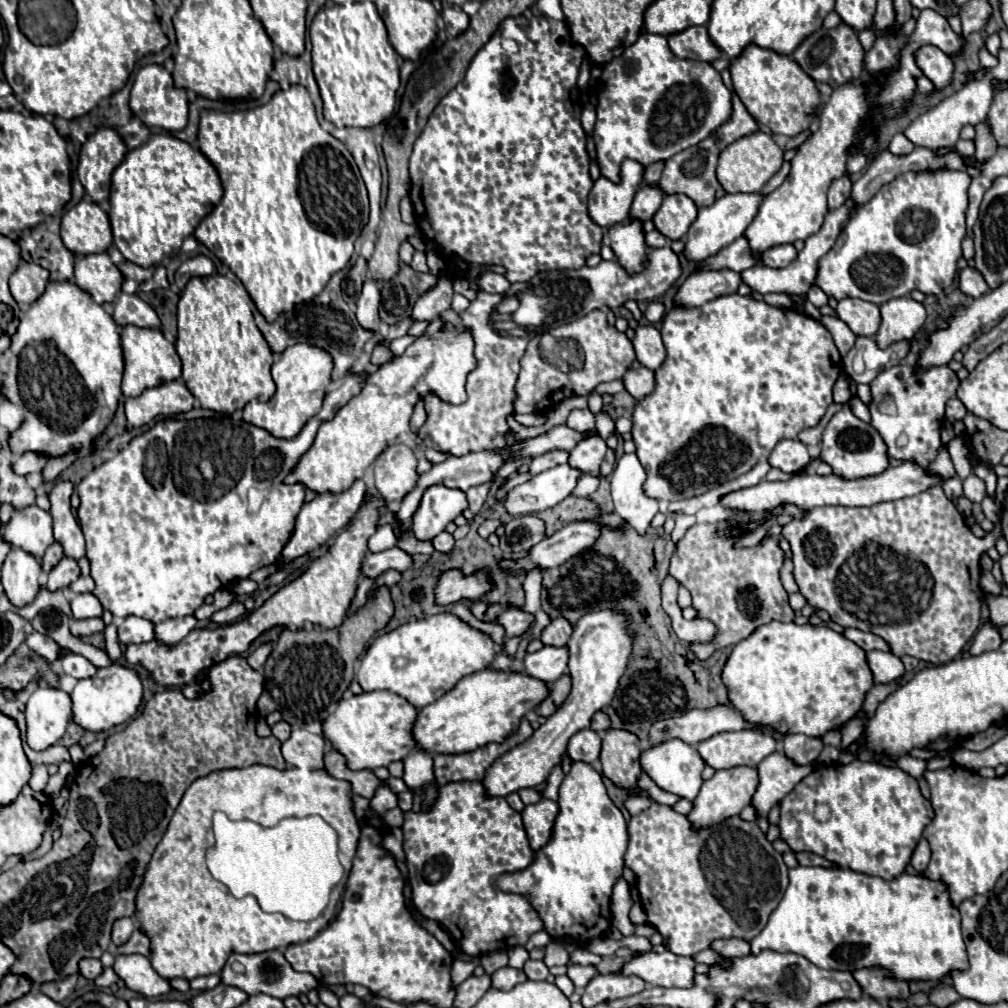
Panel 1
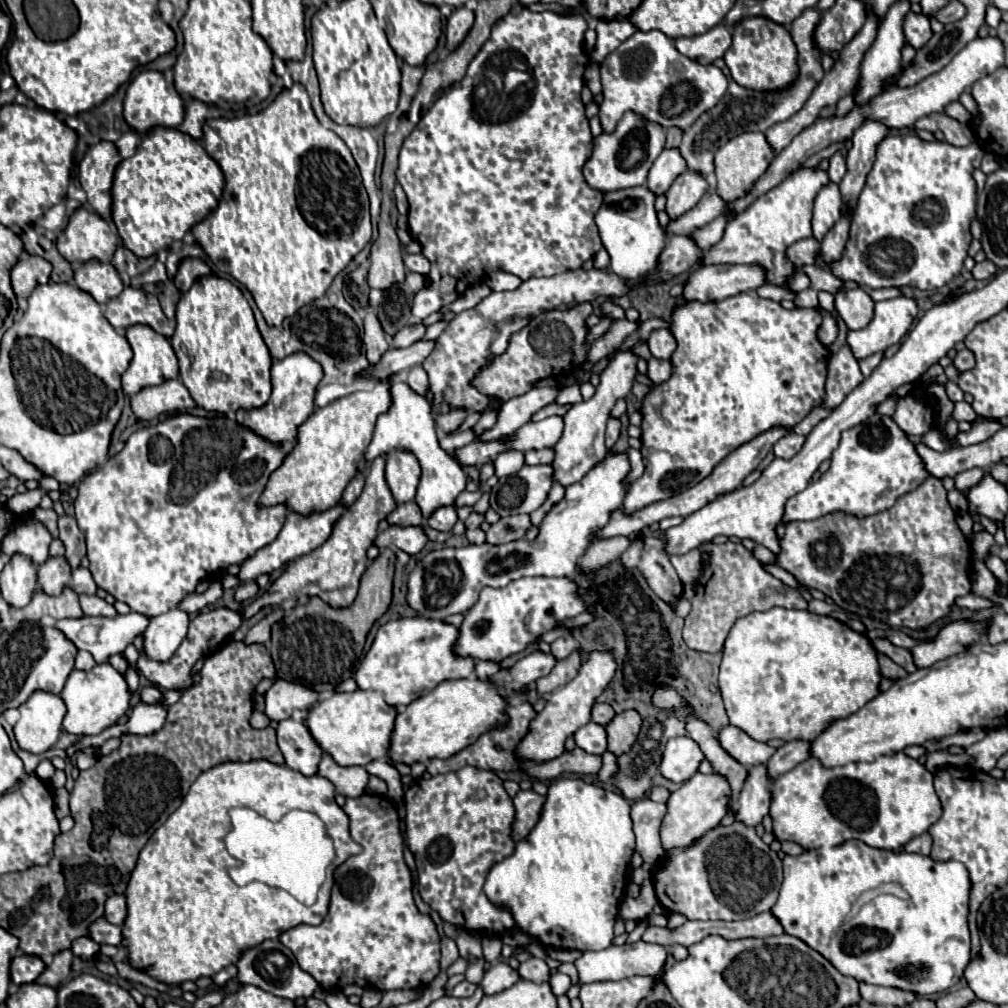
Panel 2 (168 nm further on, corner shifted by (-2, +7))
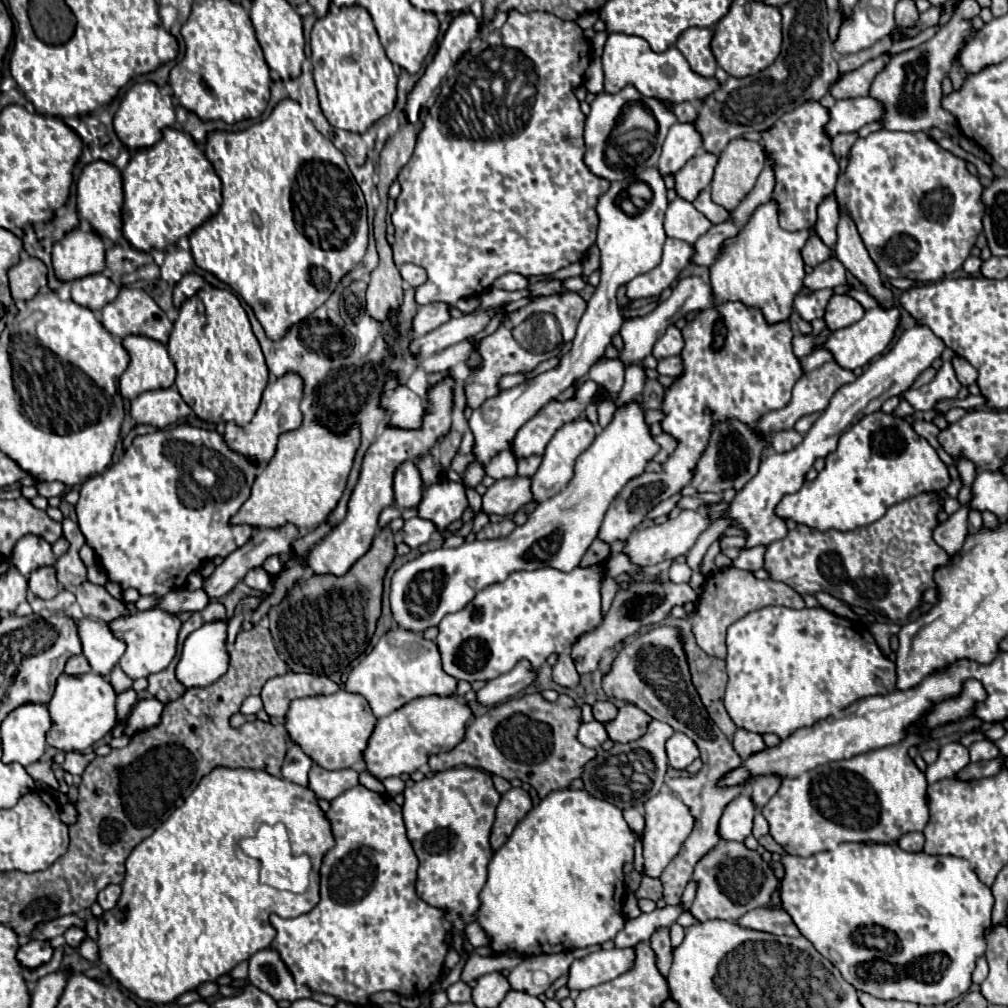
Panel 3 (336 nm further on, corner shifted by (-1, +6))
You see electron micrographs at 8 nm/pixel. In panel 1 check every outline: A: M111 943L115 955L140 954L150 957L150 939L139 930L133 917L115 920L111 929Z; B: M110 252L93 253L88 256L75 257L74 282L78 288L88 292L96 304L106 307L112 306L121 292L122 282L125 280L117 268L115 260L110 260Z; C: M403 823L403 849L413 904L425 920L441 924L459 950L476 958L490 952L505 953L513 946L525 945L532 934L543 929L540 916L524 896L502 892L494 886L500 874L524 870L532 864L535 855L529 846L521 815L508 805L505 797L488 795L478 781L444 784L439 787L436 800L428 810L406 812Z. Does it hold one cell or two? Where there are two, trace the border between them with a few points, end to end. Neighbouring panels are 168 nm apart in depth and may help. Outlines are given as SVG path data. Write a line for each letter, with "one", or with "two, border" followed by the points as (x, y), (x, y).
A: two, border (136, 926), (122, 943), (113, 946)
B: one
C: one

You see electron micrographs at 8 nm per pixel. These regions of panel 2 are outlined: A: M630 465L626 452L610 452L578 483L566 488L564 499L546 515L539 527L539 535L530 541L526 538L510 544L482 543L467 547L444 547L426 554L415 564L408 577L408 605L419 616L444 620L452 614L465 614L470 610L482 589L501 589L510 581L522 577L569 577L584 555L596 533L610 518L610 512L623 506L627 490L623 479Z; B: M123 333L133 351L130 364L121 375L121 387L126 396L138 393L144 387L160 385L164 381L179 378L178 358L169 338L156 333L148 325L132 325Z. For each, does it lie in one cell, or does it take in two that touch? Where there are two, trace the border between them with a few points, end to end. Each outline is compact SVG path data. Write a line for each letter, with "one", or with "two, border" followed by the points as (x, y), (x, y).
A: one
B: one

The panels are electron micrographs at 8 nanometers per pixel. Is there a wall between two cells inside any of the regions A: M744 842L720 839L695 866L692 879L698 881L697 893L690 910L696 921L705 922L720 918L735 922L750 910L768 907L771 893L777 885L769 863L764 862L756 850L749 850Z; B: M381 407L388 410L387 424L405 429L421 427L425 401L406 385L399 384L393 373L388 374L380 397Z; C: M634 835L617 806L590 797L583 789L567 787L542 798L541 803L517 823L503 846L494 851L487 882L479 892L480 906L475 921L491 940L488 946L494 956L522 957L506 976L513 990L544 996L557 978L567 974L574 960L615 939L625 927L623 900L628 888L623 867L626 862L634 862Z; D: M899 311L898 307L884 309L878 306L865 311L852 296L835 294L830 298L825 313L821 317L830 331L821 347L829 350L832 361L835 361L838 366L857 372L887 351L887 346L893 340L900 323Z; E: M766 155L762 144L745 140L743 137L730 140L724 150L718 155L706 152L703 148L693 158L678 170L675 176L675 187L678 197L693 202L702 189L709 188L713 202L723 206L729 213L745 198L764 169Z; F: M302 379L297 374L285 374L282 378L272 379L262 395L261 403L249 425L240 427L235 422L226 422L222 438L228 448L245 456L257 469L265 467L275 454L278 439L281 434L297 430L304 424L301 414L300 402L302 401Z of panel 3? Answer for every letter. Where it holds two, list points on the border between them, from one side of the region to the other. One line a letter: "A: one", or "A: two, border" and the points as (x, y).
A: one
B: one
C: two, border (594, 948), (592, 946), (580, 947), (554, 954), (532, 955), (522, 958)
D: two, border (865, 311), (853, 323), (830, 331)
E: two, border (718, 155), (713, 171), (709, 187)
F: one

